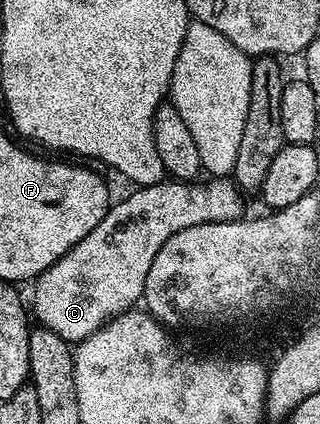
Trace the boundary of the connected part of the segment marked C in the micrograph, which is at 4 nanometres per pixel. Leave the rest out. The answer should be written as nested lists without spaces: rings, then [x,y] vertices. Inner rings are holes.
[[[167,178],[161,184],[136,187],[124,200],[116,199],[108,207],[105,218],[101,218],[69,254],[57,258],[49,270],[35,277],[35,297],[29,300],[34,319],[36,316],[42,327],[53,330],[53,334],[74,346],[114,316],[138,305],[157,250],[161,250],[177,230],[194,224],[238,220],[244,215],[245,196],[233,179],[207,178],[204,181],[199,184]]]

